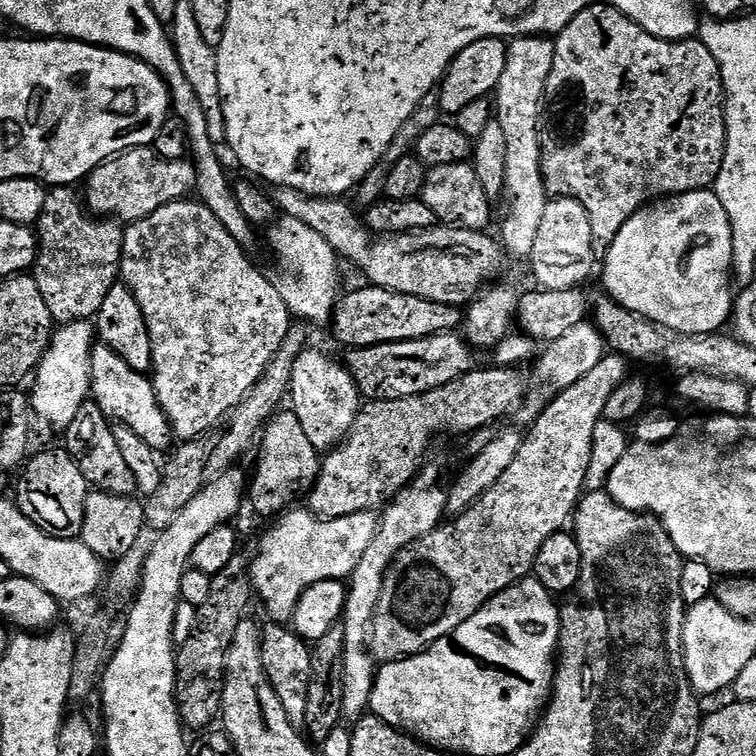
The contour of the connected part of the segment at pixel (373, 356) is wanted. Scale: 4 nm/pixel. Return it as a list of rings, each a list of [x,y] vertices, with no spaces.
[[[459,331],[440,332],[417,340],[394,341],[393,344],[374,345],[349,351],[347,367],[365,397],[377,400],[397,400],[426,394],[446,386],[446,382],[461,380],[477,367],[472,348],[460,337]]]

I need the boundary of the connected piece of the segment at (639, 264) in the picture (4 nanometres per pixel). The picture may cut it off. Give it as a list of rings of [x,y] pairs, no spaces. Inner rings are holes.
[[[701,190],[698,192],[681,192],[679,196],[670,196],[660,198],[651,206],[645,206],[639,212],[635,212],[632,217],[624,223],[616,234],[616,239],[611,241],[608,252],[608,269],[604,272],[604,280],[608,283],[611,299],[617,304],[623,304],[625,308],[629,308],[631,312],[638,316],[643,316],[659,324],[665,329],[685,334],[687,336],[701,336],[702,334],[710,334],[711,332],[719,333],[720,328],[729,323],[733,318],[734,309],[734,261],[736,260],[736,234],[732,228],[731,214],[725,204],[725,197],[716,193],[716,190]]]

